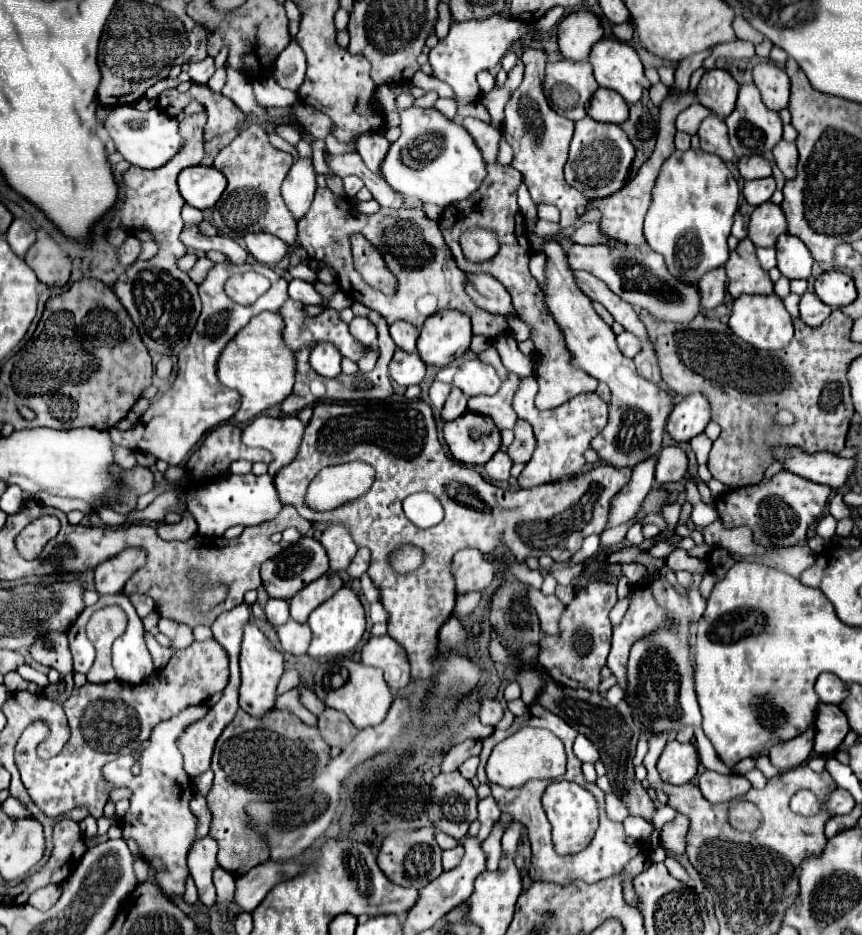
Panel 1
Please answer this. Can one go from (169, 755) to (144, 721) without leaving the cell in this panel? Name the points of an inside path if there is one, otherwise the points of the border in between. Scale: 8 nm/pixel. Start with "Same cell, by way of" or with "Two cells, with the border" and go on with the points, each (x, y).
Two cells, with the border (150, 740), (153, 729), (158, 724), (162, 724), (163, 721), (172, 719), (175, 715), (181, 714), (181, 711), (184, 711), (189, 707), (207, 703)

